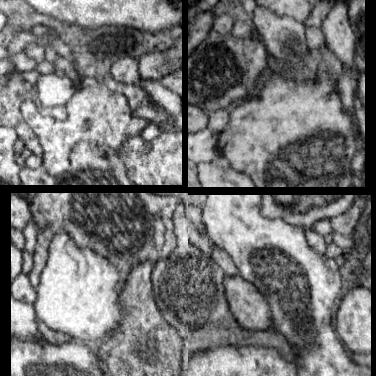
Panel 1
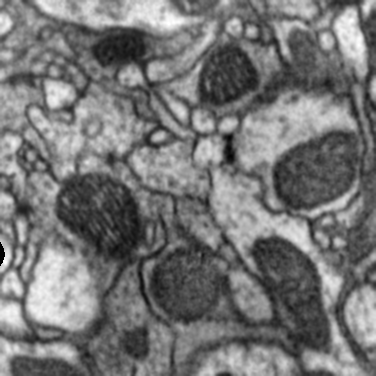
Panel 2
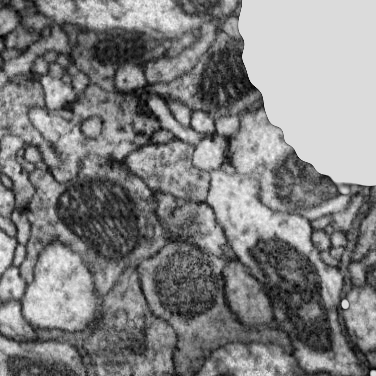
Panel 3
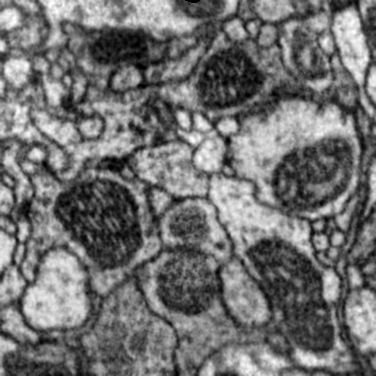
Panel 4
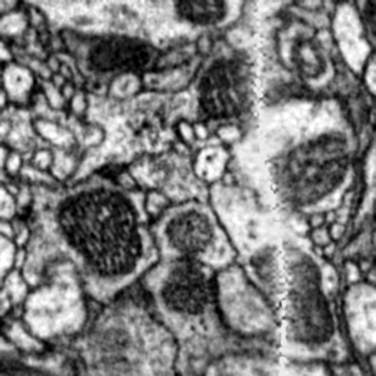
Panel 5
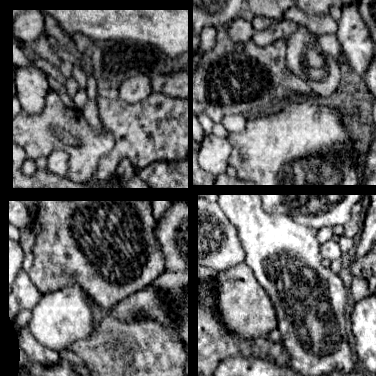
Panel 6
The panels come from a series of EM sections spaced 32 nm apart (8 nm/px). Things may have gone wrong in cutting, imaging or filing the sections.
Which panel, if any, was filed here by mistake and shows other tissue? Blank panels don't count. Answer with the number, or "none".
none

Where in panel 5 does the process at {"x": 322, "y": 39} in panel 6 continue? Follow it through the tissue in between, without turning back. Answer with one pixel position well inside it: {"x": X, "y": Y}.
{"x": 327, "y": 40}

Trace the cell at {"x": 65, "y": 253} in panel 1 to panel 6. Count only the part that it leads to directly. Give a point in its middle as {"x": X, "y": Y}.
{"x": 63, "y": 317}

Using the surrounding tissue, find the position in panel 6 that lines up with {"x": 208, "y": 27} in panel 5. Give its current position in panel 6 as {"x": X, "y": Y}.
{"x": 213, "y": 16}

